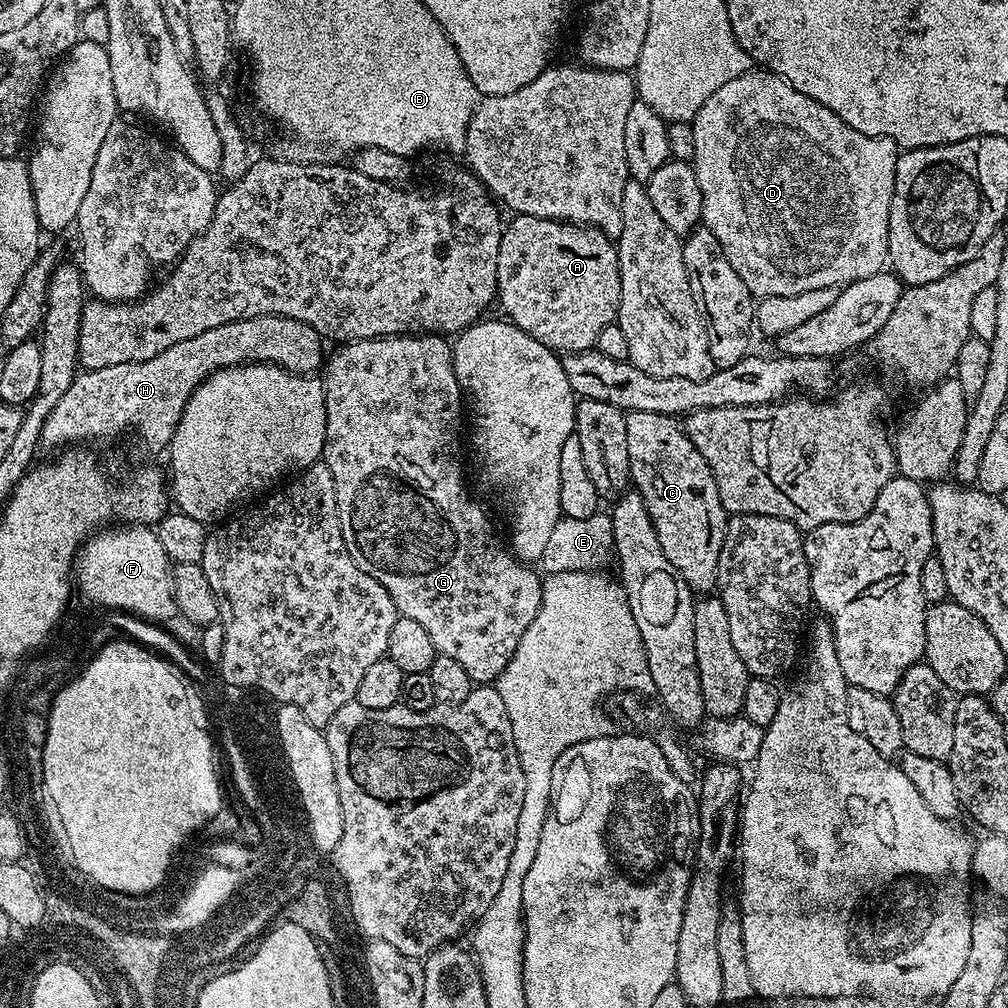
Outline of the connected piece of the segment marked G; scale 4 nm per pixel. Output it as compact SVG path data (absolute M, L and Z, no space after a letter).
M401 334L399 336L379 336L377 340L353 340L345 343L336 353L331 353L327 361L328 373L322 376L324 397L326 398L326 442L324 443L323 463L330 466L330 474L334 478L336 501L340 511L340 525L346 546L350 550L350 558L370 578L382 582L394 602L397 613L406 618L414 618L430 634L430 642L434 642L437 653L446 658L454 658L470 674L473 682L480 686L488 686L499 681L500 675L522 636L534 618L540 613L544 586L542 576L535 567L519 560L511 547L496 533L490 517L484 508L468 493L464 485L464 452L460 449L460 419L466 416L466 400L454 372L452 361L452 344L440 334Z

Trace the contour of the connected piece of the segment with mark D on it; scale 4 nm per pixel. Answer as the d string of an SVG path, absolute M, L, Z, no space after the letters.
M749 70L738 78L720 86L706 100L702 110L690 121L694 130L694 158L692 169L698 178L698 190L702 190L702 224L718 238L730 266L738 270L738 278L746 282L753 297L789 296L802 294L806 290L822 290L823 288L839 289L855 280L870 278L874 274L885 271L888 264L888 223L890 222L890 206L894 198L894 174L896 173L896 157L898 145L885 136L862 134L862 130L854 130L834 110L822 106L814 98L794 90L790 82L767 70Z

